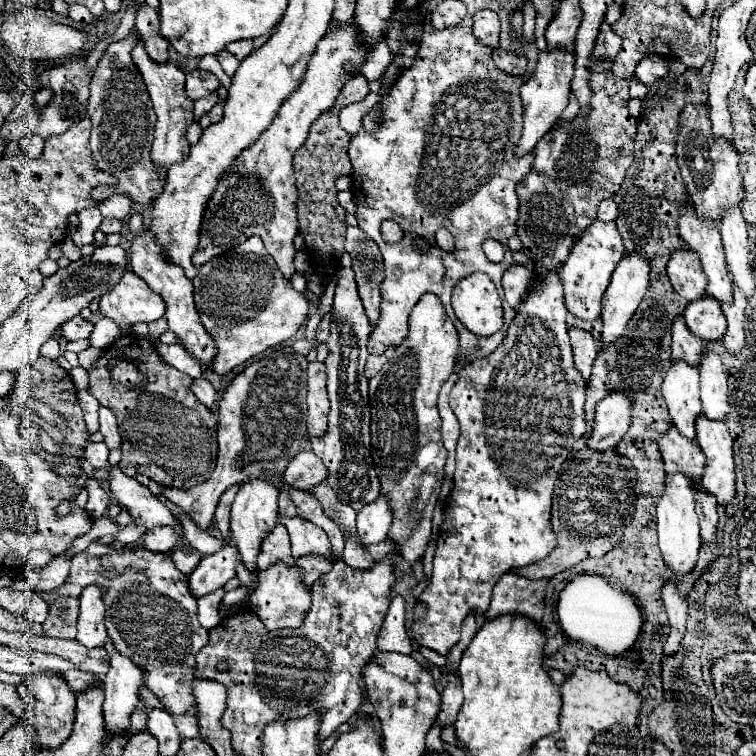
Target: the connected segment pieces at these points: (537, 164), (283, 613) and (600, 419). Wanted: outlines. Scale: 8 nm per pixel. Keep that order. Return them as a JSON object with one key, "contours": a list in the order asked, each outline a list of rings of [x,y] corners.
{"contours":[[[[606,70],[606,72],[592,72],[590,86],[592,86],[592,92],[594,92],[594,94],[592,94],[592,114],[590,114],[586,120],[582,120],[580,116],[568,120],[564,126],[560,126],[560,128],[556,130],[556,134],[552,136],[552,140],[550,140],[550,136],[546,134],[546,136],[536,144],[536,160],[534,160],[532,172],[530,172],[530,174],[524,178],[524,182],[518,186],[518,194],[520,194],[520,222],[518,222],[518,232],[516,232],[516,234],[518,234],[520,240],[522,240],[522,248],[526,250],[526,254],[528,254],[530,260],[540,262],[540,266],[552,266],[554,270],[556,270],[556,268],[558,268],[558,266],[568,258],[572,246],[576,244],[576,238],[580,238],[580,234],[584,232],[584,228],[590,226],[590,224],[596,220],[596,206],[600,204],[600,200],[604,200],[604,198],[612,198],[612,194],[620,188],[620,182],[624,180],[624,174],[626,174],[628,166],[630,166],[632,160],[634,160],[636,118],[630,116],[628,106],[626,106],[626,102],[630,100],[630,94],[628,94],[628,80],[618,78],[612,70]]],[[[276,562],[266,570],[258,572],[258,586],[250,596],[250,608],[260,616],[264,626],[268,630],[292,626],[298,628],[296,624],[304,620],[304,610],[310,606],[310,588],[304,586],[304,574],[300,572],[300,566],[286,564],[286,562]]],[[[612,392],[596,406],[592,434],[586,448],[594,452],[614,450],[630,426],[630,402],[622,392]]]]}

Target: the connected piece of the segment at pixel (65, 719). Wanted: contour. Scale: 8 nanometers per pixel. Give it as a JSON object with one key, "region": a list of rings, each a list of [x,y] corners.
{"region":[[[38,672],[28,676],[28,688],[32,692],[32,696],[36,698],[36,706],[34,706],[34,714],[32,714],[32,726],[36,728],[36,738],[40,742],[40,746],[48,746],[48,748],[56,748],[60,746],[74,724],[74,708],[76,708],[76,696],[72,694],[68,682],[64,678],[60,678],[60,674],[56,672]]]}

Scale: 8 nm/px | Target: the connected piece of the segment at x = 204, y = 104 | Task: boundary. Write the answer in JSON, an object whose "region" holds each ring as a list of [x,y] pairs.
{"region":[[[212,92],[208,98],[202,98],[202,100],[196,100],[194,102],[194,118],[196,122],[218,102],[218,92]]]}

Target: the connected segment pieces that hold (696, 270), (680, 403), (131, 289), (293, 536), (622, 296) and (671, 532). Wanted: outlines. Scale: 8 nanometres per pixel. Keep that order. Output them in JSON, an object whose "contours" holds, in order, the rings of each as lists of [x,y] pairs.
{"contours":[[[[676,250],[668,260],[668,276],[674,290],[688,302],[698,300],[706,292],[706,278],[700,258],[692,250]]],[[[674,360],[662,382],[662,394],[668,404],[672,424],[688,438],[696,436],[694,420],[702,412],[698,366],[686,360]]],[[[126,270],[120,282],[100,298],[100,312],[112,318],[122,332],[128,332],[128,328],[136,322],[152,322],[162,318],[166,304],[140,276]]],[[[280,516],[278,518],[280,524],[284,524],[288,528],[290,540],[292,540],[292,556],[300,558],[304,554],[324,554],[324,556],[332,556],[330,552],[330,540],[326,536],[326,532],[312,524],[310,520],[304,520],[300,516]]],[[[638,254],[634,256],[626,256],[618,262],[614,274],[612,274],[612,282],[602,298],[602,336],[600,336],[600,342],[602,342],[602,348],[610,346],[616,338],[620,338],[626,330],[626,324],[630,322],[632,314],[636,312],[638,304],[642,302],[644,294],[646,294],[646,288],[648,288],[648,272],[650,272],[650,266],[646,260],[642,260]]],[[[676,472],[666,476],[664,492],[656,506],[656,522],[658,522],[658,538],[660,538],[660,550],[664,562],[676,572],[686,574],[694,568],[698,558],[698,548],[702,544],[700,540],[700,526],[698,526],[698,514],[696,514],[696,502],[692,492],[692,482],[686,474]]]]}

